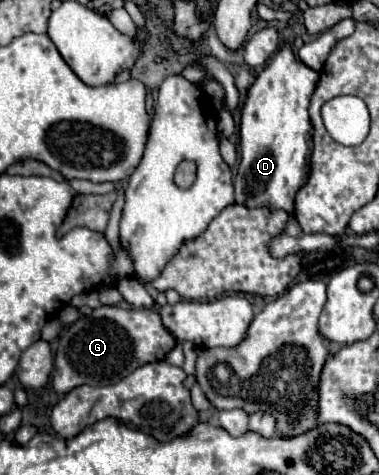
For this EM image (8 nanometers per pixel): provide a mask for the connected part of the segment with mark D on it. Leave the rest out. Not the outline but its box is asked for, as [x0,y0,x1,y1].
[234,43,318,211]

